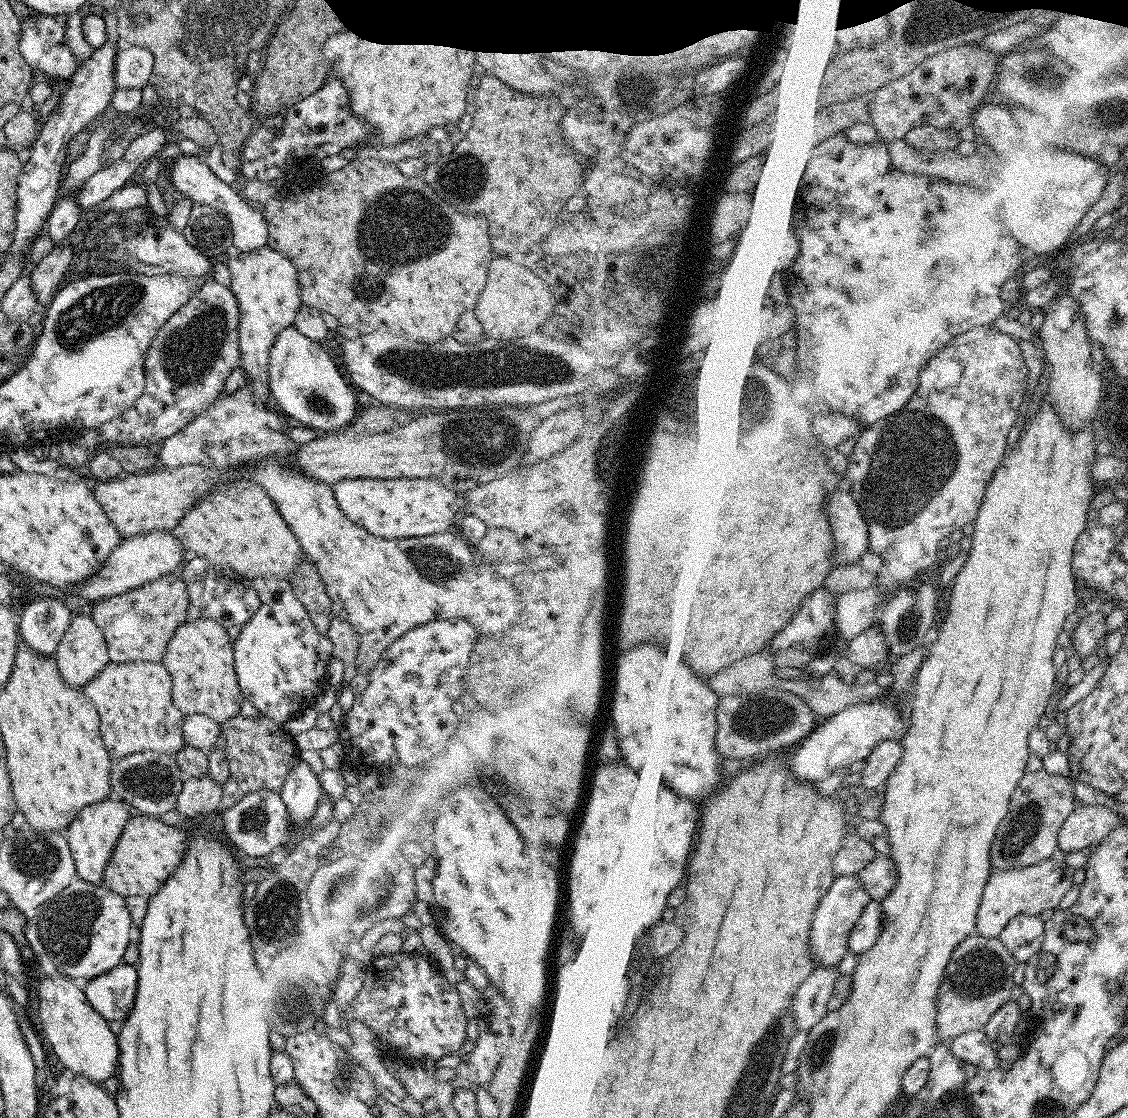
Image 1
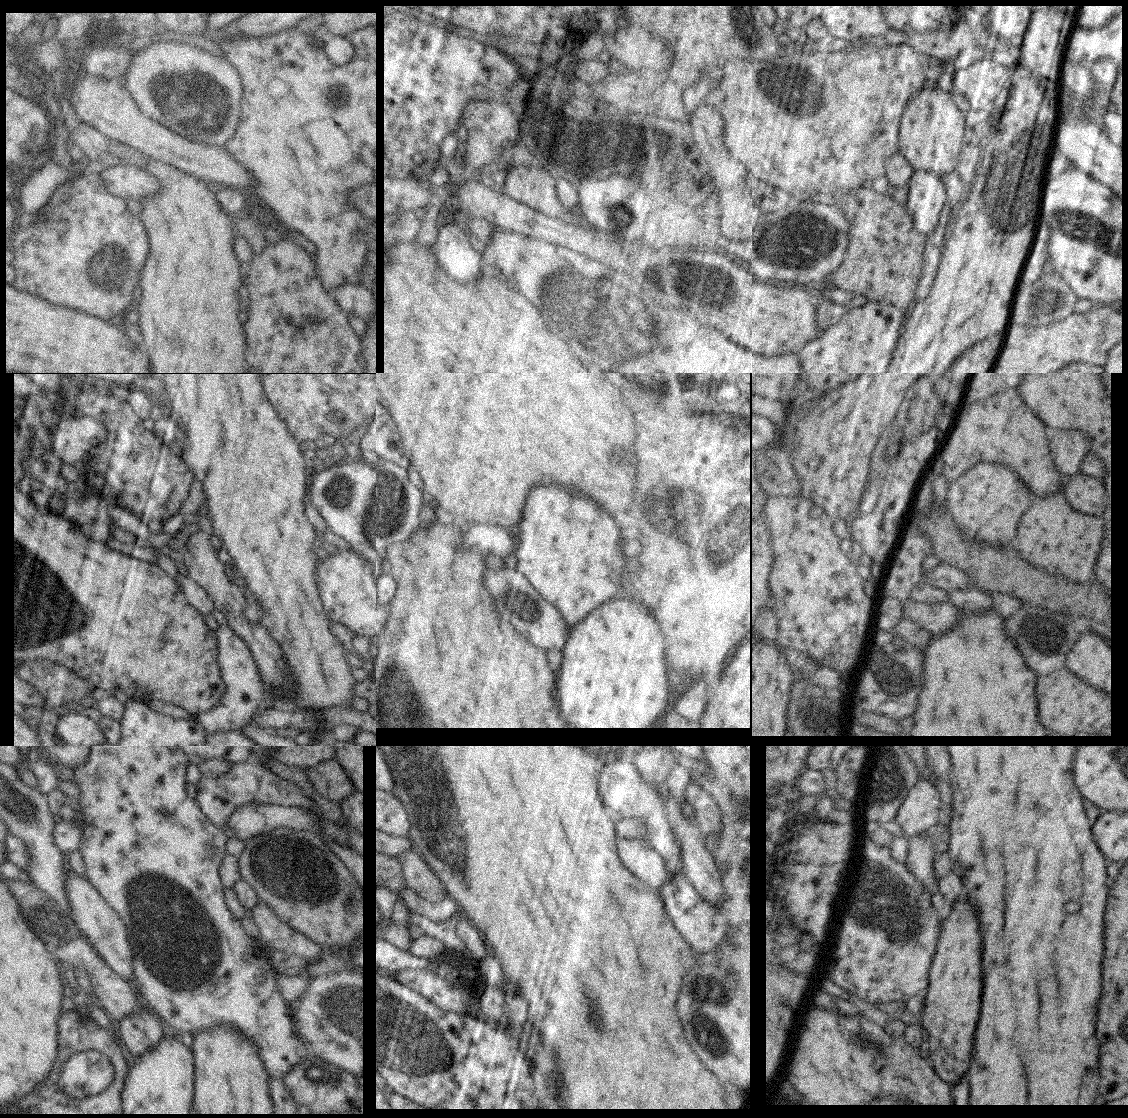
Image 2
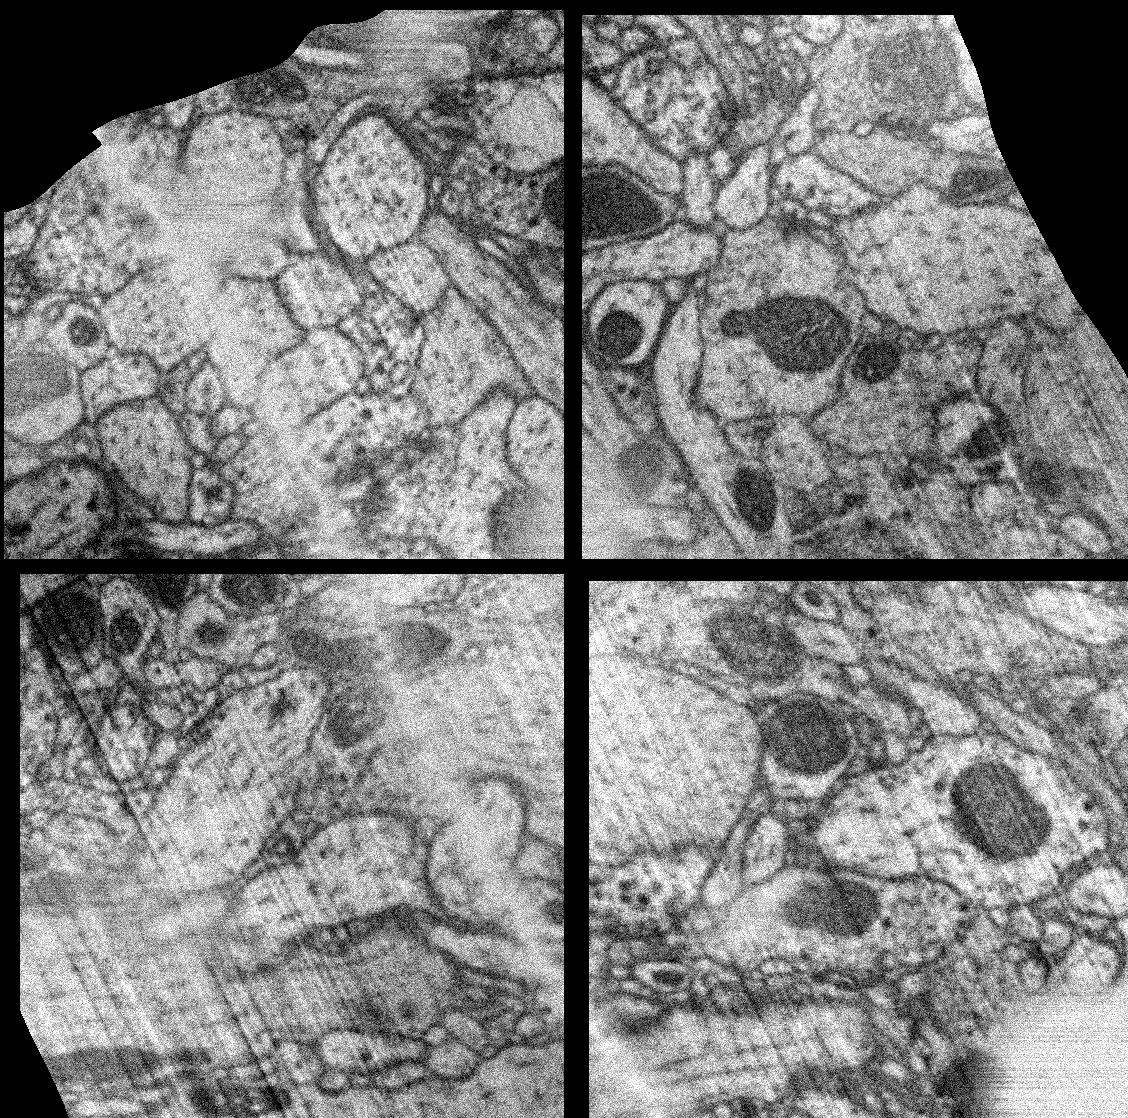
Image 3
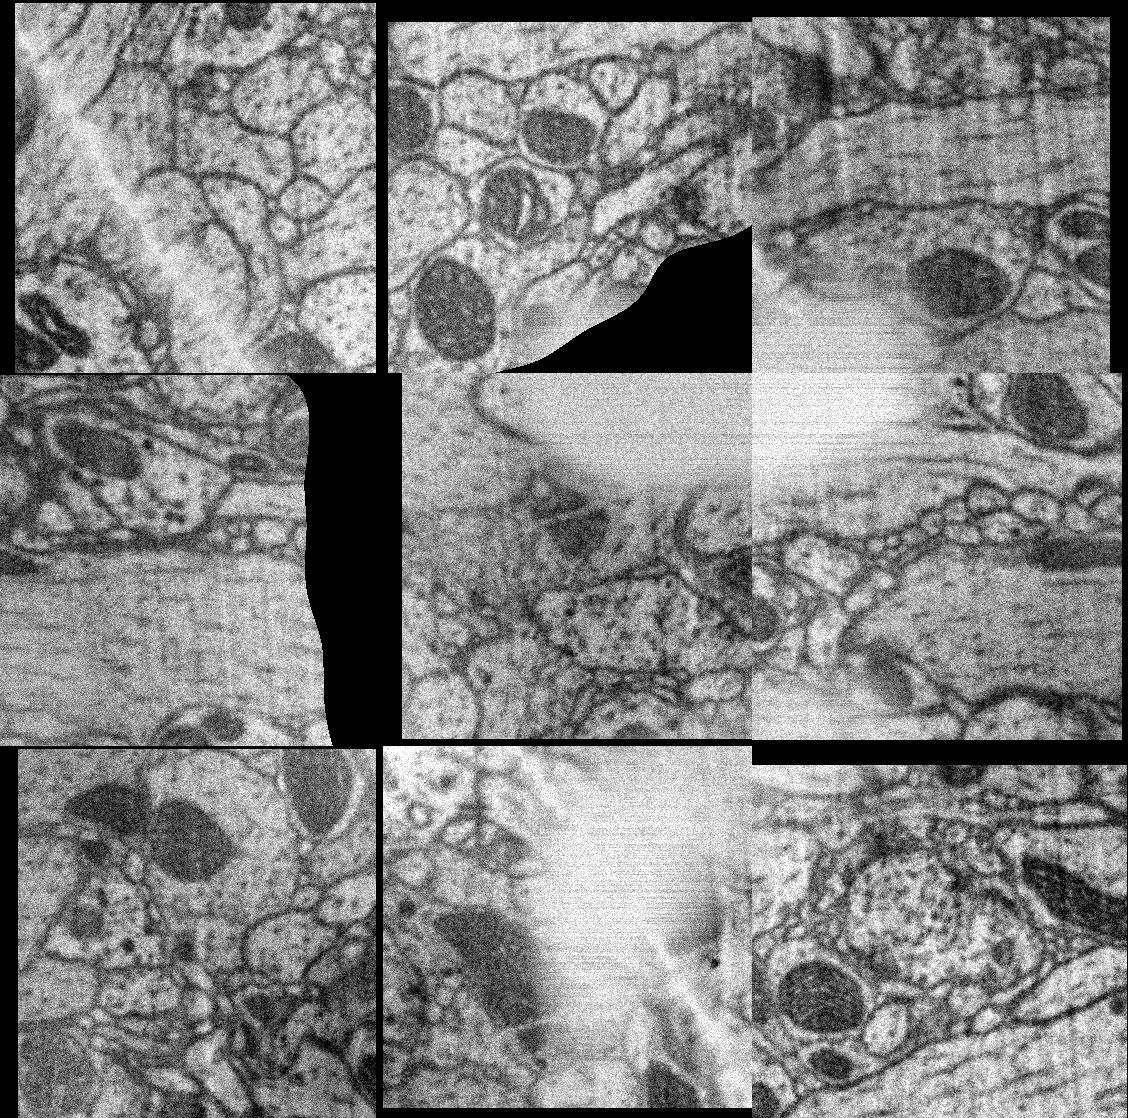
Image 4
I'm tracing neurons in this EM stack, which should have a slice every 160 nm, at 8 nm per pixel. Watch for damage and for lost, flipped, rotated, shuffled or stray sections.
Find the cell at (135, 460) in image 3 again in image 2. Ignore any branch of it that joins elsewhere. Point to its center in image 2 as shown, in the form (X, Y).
(1068, 704)

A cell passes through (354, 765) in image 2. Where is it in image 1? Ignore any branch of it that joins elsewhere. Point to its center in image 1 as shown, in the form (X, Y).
(840, 912)

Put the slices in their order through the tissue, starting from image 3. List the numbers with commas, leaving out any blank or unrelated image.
3, 1, 4, 2

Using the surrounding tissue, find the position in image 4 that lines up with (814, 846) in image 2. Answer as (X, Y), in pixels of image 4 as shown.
(847, 889)

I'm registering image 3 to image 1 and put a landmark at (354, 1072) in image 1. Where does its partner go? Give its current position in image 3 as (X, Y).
(41, 710)

